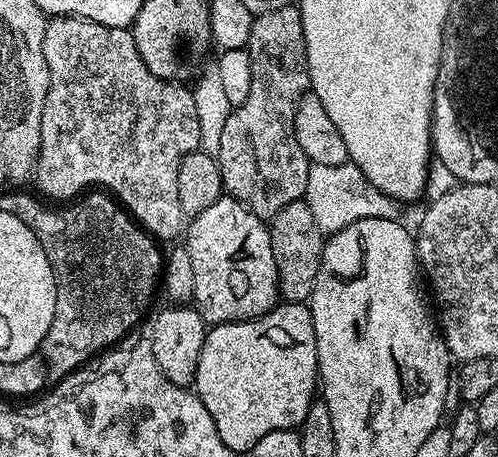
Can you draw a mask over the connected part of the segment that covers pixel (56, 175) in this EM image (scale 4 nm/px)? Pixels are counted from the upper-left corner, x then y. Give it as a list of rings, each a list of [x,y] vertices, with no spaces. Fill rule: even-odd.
[[[56,16],[46,21],[42,49],[44,50],[44,62],[48,62],[50,81],[48,82],[48,94],[44,98],[42,137],[40,138],[38,163],[34,165],[34,171],[32,173],[33,183],[38,183],[39,190],[37,189],[37,191],[43,197],[51,196],[54,199],[51,201],[66,202],[71,198],[77,197],[79,193],[89,189],[91,186],[101,186],[107,193],[117,197],[124,205],[126,211],[151,236],[157,238],[159,241],[165,242],[165,240],[172,239],[177,232],[179,235],[184,228],[184,217],[180,210],[180,194],[176,191],[176,174],[180,170],[180,162],[182,159],[189,152],[199,151],[200,148],[200,118],[196,114],[196,102],[194,101],[193,91],[185,83],[162,80],[156,74],[152,74],[152,70],[148,70],[148,66],[144,66],[144,62],[136,50],[134,33],[130,28],[100,26],[96,22],[85,20],[79,16]]]

